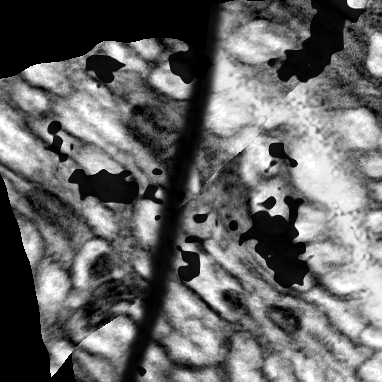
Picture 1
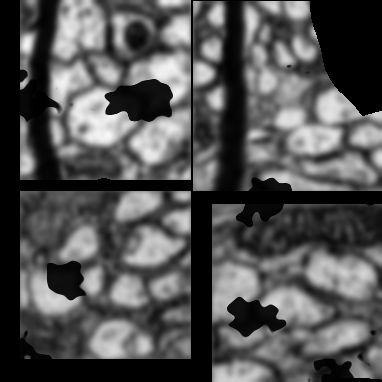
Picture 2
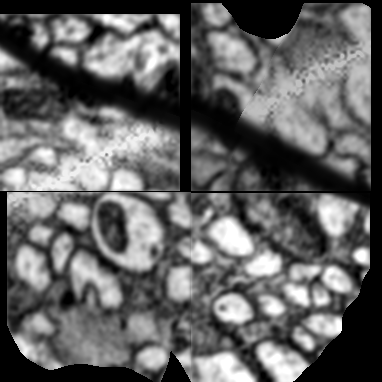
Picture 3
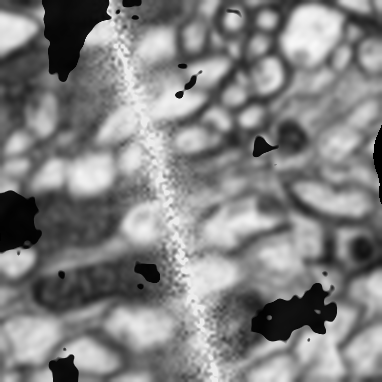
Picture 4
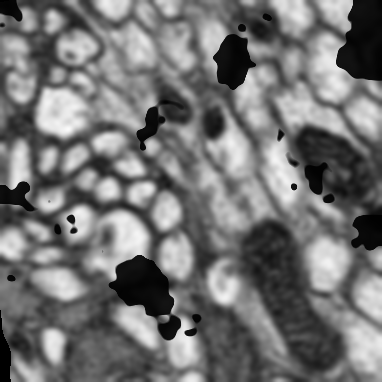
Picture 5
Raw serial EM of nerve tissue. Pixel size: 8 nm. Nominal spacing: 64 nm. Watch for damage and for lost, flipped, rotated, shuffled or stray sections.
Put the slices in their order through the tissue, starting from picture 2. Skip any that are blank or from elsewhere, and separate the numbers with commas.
2, 4, 1, 5, 3

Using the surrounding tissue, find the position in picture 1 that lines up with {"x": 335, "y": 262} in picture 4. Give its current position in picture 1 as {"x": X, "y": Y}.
{"x": 168, "y": 368}

